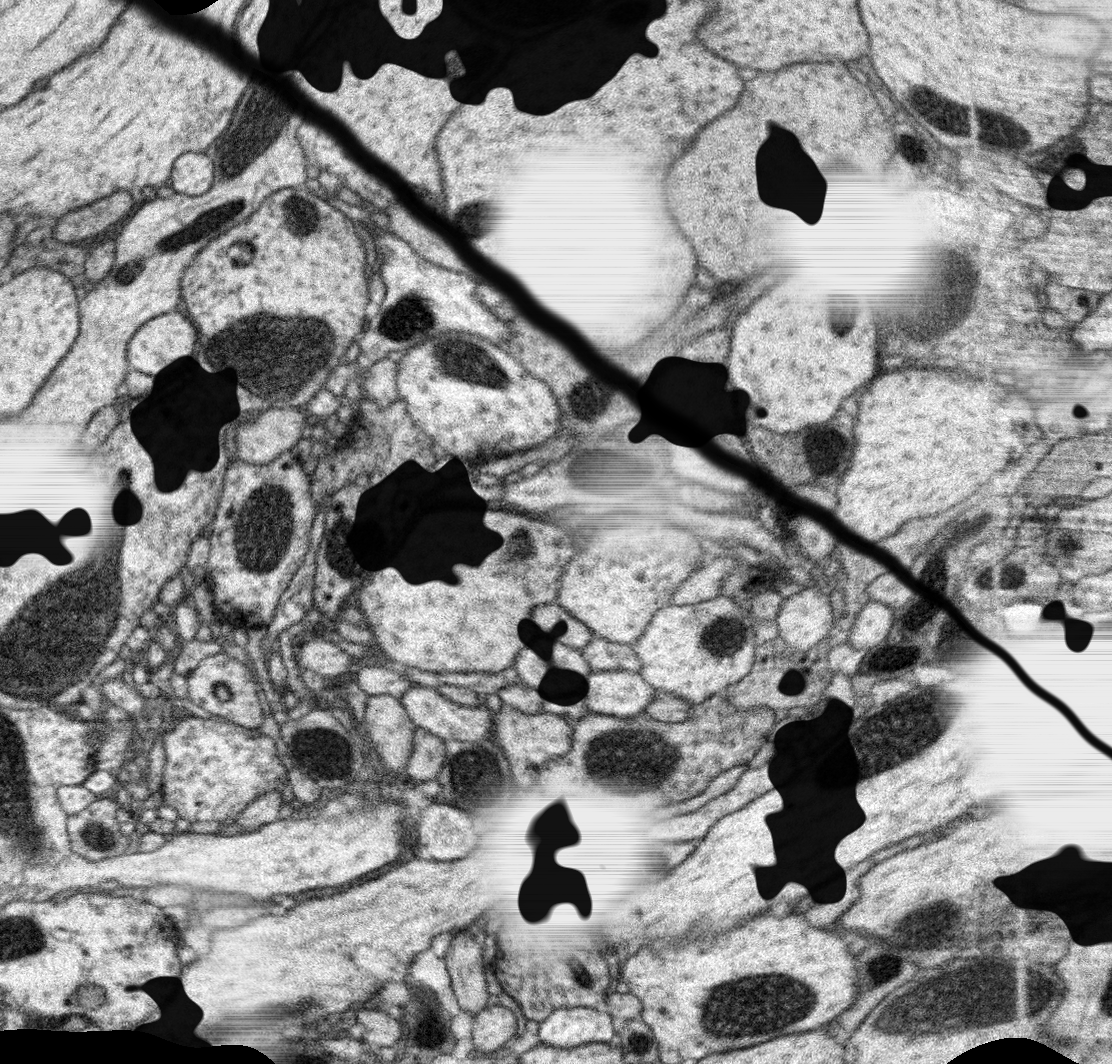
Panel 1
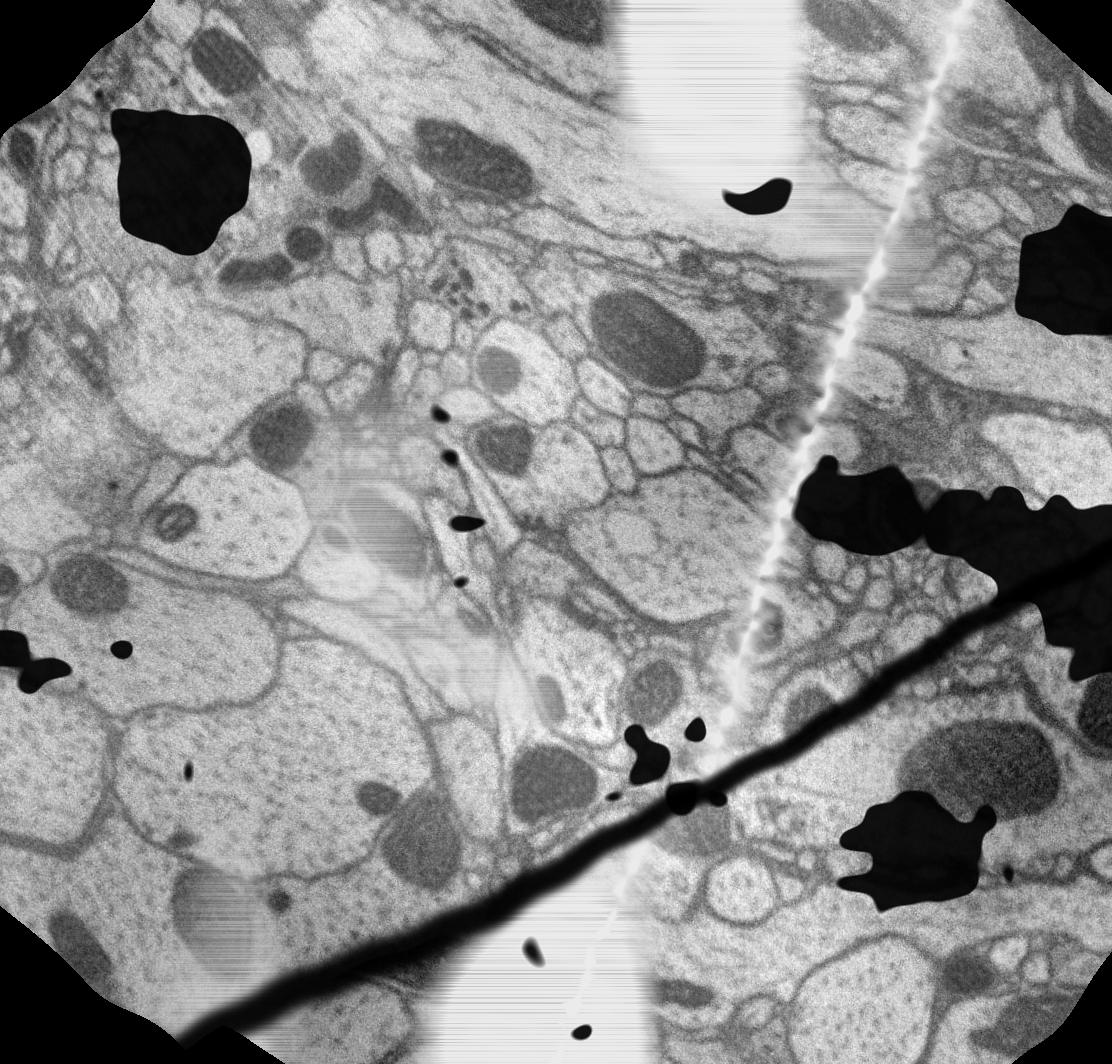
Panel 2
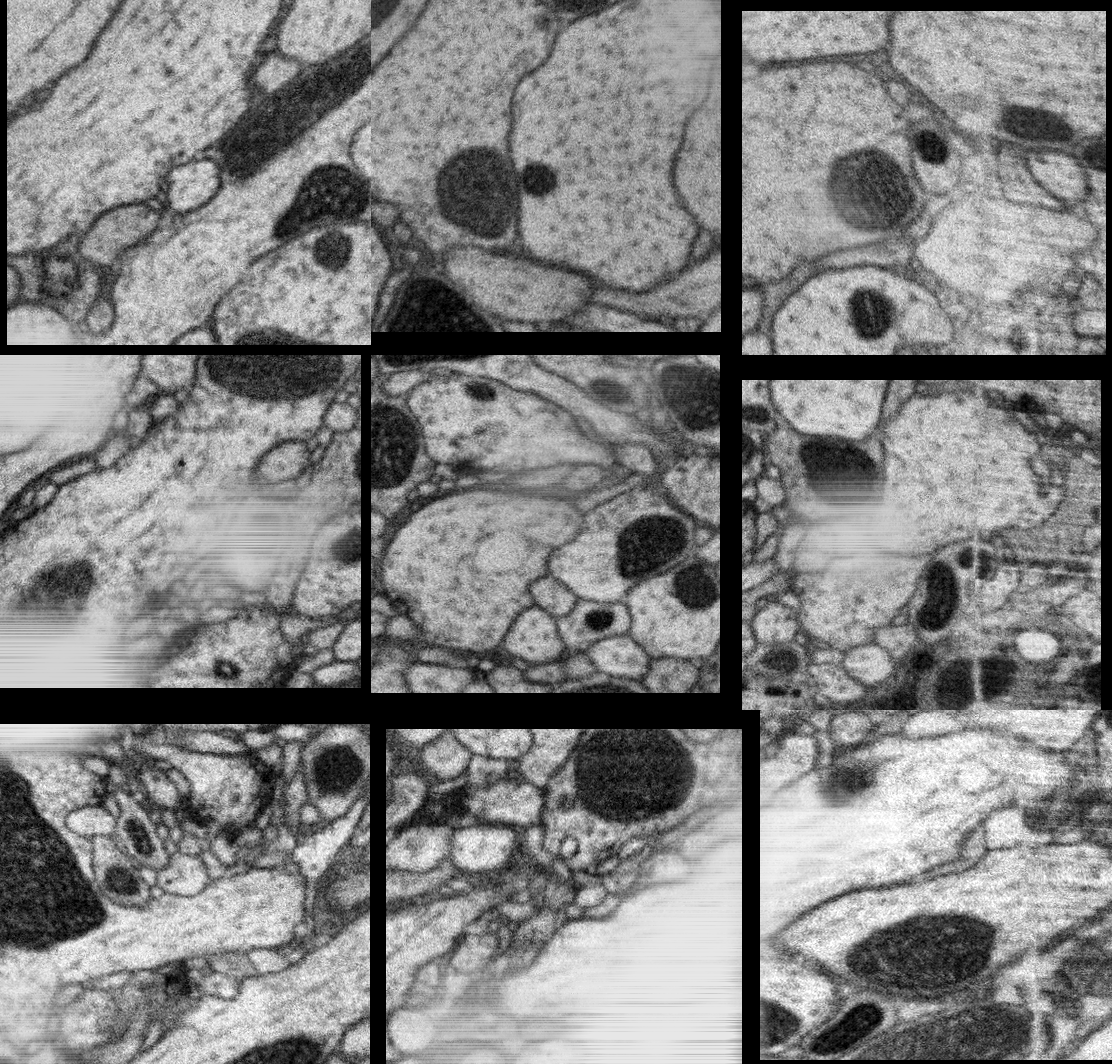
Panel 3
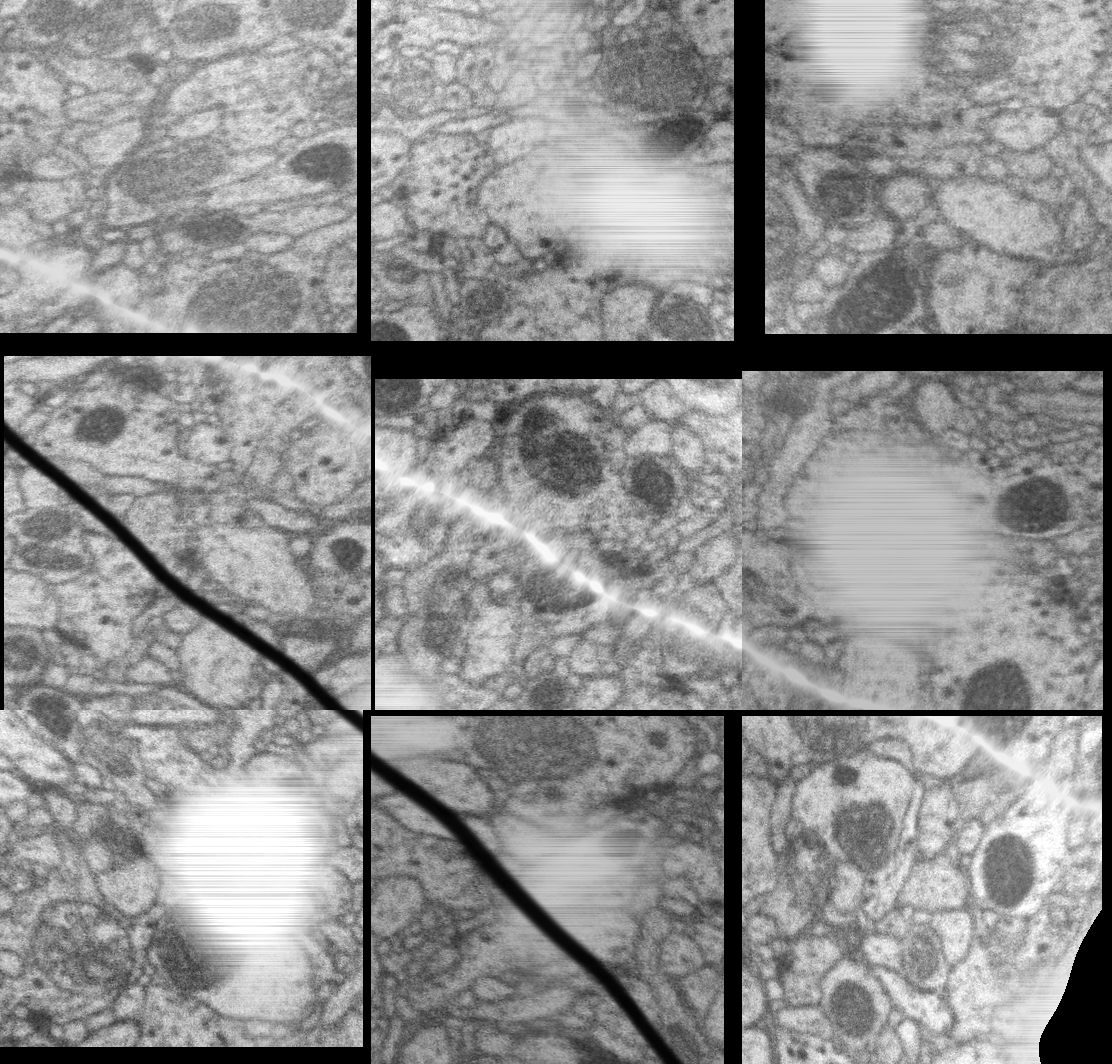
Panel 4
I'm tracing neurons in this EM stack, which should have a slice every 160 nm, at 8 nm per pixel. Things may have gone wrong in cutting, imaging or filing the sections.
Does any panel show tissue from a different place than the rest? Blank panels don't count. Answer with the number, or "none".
4

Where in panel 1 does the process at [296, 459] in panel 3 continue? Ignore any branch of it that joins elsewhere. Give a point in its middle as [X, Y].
[262, 439]

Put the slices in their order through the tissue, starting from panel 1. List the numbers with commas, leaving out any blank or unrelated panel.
1, 2, 3

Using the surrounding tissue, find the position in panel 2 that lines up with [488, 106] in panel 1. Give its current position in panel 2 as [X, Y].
[302, 863]

